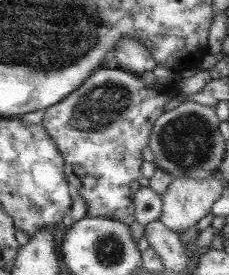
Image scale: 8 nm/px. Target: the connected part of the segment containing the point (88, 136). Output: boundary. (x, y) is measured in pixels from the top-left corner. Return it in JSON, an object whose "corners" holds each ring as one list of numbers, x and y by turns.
{"corners":[[109,65,99,67,79,90,69,95,63,102,45,110,43,127,50,133,50,137,59,146,66,166,70,172,81,181,82,186,77,191,88,205,85,215,109,216,129,226,134,221,134,204,129,198,129,183,137,180,139,165,141,165,141,149,147,146,155,120,165,112,167,99,172,95,151,95,153,89,145,87,137,74]]}

